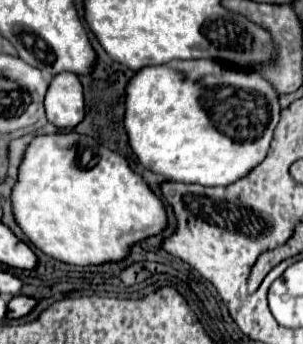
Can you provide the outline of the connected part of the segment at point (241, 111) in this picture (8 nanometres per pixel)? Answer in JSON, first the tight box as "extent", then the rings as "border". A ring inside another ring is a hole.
{"extent":[124,59,280,187],"border":[[[172,59],[164,65],[142,67],[126,83],[124,95],[124,129],[128,135],[128,145],[138,161],[146,169],[160,173],[170,181],[198,183],[206,187],[230,185],[256,167],[266,157],[272,131],[280,115],[278,93],[268,81],[256,73],[230,69],[208,59]]]}

